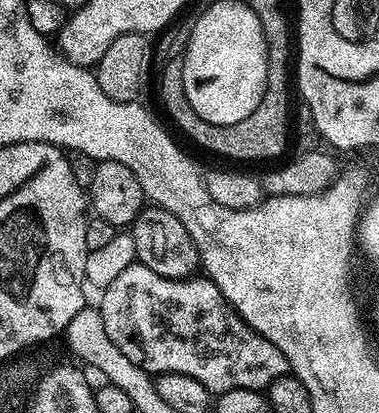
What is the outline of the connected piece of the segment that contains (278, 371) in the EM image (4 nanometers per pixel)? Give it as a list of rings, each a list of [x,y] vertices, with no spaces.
[[[134,261],[100,297],[97,308],[109,339],[150,375],[189,375],[218,395],[237,388],[261,391],[290,372],[285,355],[252,331],[208,277],[167,278]]]

